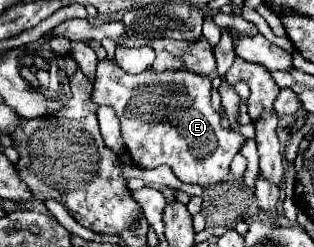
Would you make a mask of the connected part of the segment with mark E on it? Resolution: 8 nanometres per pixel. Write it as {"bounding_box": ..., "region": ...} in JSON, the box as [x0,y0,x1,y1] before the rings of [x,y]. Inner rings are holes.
{"bounding_box":[94,60,246,186],"region":[[[110,60],[98,62],[96,76],[94,102],[114,108],[126,152],[136,166],[156,168],[168,164],[178,180],[200,186],[212,186],[228,178],[230,164],[242,150],[246,138],[240,132],[220,126],[220,116],[212,108],[210,78],[182,70],[128,74]]]}

